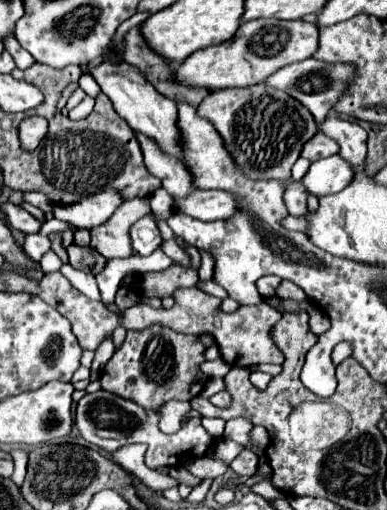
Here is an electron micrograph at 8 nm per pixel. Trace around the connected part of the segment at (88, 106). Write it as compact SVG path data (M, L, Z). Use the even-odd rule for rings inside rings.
M84 97L74 109L70 109L68 111L68 117L72 119L72 121L80 121L80 119L84 119L84 117L88 117L90 115L90 111L92 111L92 103L94 103L94 99L92 97Z

